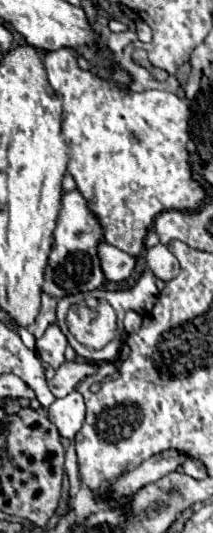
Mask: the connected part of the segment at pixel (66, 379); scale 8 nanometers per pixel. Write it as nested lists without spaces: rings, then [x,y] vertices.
[[[78,360],[64,362],[56,370],[56,376],[52,380],[48,380],[48,386],[56,398],[62,398],[62,396],[70,394],[86,376],[92,376],[96,372],[98,372],[98,364],[94,364],[94,362],[88,362],[88,364],[78,362]]]

